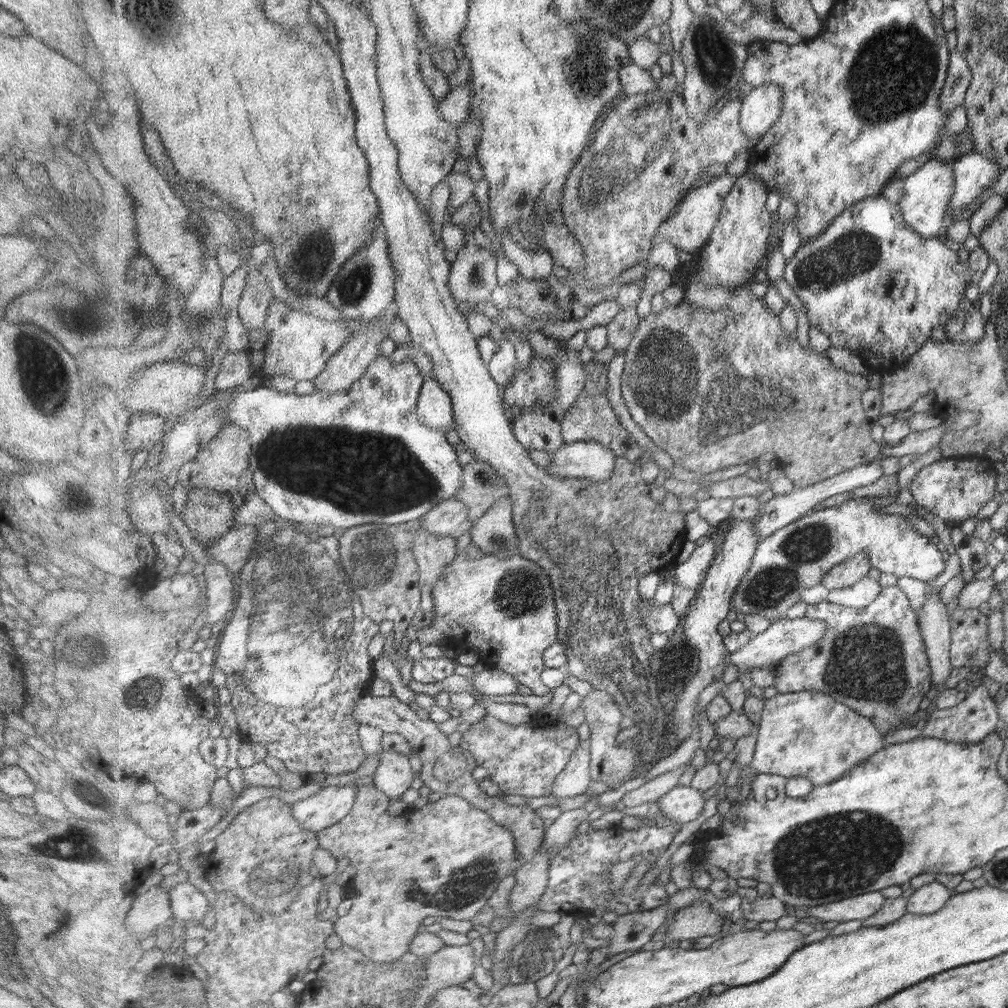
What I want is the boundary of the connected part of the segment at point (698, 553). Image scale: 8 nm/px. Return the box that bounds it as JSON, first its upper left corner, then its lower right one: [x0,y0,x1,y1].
[675,539,715,591]

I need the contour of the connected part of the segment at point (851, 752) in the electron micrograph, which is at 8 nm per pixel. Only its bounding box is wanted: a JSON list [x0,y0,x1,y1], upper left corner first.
[743,692,886,786]

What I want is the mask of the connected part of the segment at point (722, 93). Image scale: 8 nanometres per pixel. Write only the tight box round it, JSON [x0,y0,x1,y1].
[680,17,749,124]

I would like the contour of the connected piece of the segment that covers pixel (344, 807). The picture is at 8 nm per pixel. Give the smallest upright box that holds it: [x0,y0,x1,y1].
[293,786,358,833]

